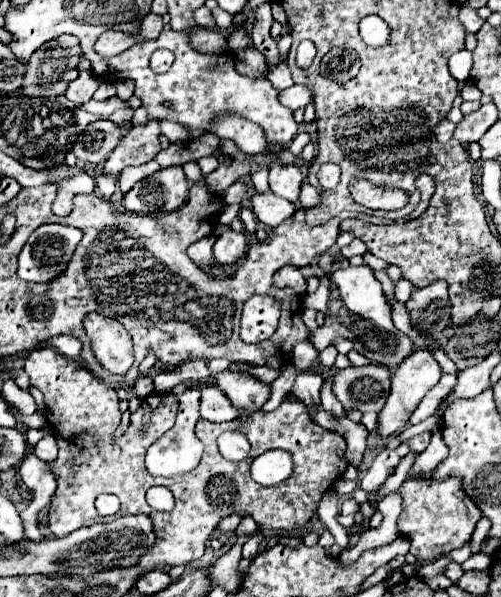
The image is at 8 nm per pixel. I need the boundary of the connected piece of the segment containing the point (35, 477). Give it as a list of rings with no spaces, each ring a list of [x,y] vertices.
[[[23,462],[19,468],[19,474],[27,484],[27,488],[35,488],[33,502],[27,506],[27,510],[20,512],[20,516],[23,516],[23,526],[27,530],[29,540],[41,542],[45,538],[37,528],[37,514],[45,506],[49,506],[51,496],[55,494],[55,488],[57,488],[57,478],[53,476],[47,462]]]

